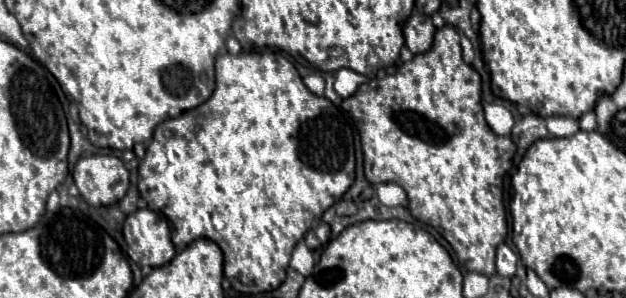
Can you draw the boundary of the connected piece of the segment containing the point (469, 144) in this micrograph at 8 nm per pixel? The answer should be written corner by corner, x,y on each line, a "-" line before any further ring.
446,25
442,29
436,31
434,35
434,45
430,51
426,53
420,53
420,55
414,55
412,61
408,63
402,63
398,67
398,71
394,75
386,75
382,79
374,77
374,79
368,79
360,89
358,93
354,93
352,97
344,99
342,101
342,109
346,113
350,113
358,125
358,133
360,133
360,143
362,143
362,151
364,151
364,175
370,183
384,183
384,181
392,181
392,183
398,183
400,187
404,187
404,191
408,193
408,207
410,207
410,213
434,227
448,243
450,247
454,249
456,257
458,257
458,263
460,267
464,267
466,271
476,271
476,273
482,273
486,277
494,275
496,273
496,265
494,265
494,257
496,257
496,247
500,243
504,243
506,239
506,231
508,231
508,225
506,225
506,211
504,211
504,203
502,203
502,177
504,173
512,167
512,157
514,157
514,151
516,151
516,145
512,143
510,137
500,137
496,135
486,119
484,119
484,111
482,111
482,105
480,105
480,75
462,61
462,47
460,47
460,35
458,31
452,27
452,25

